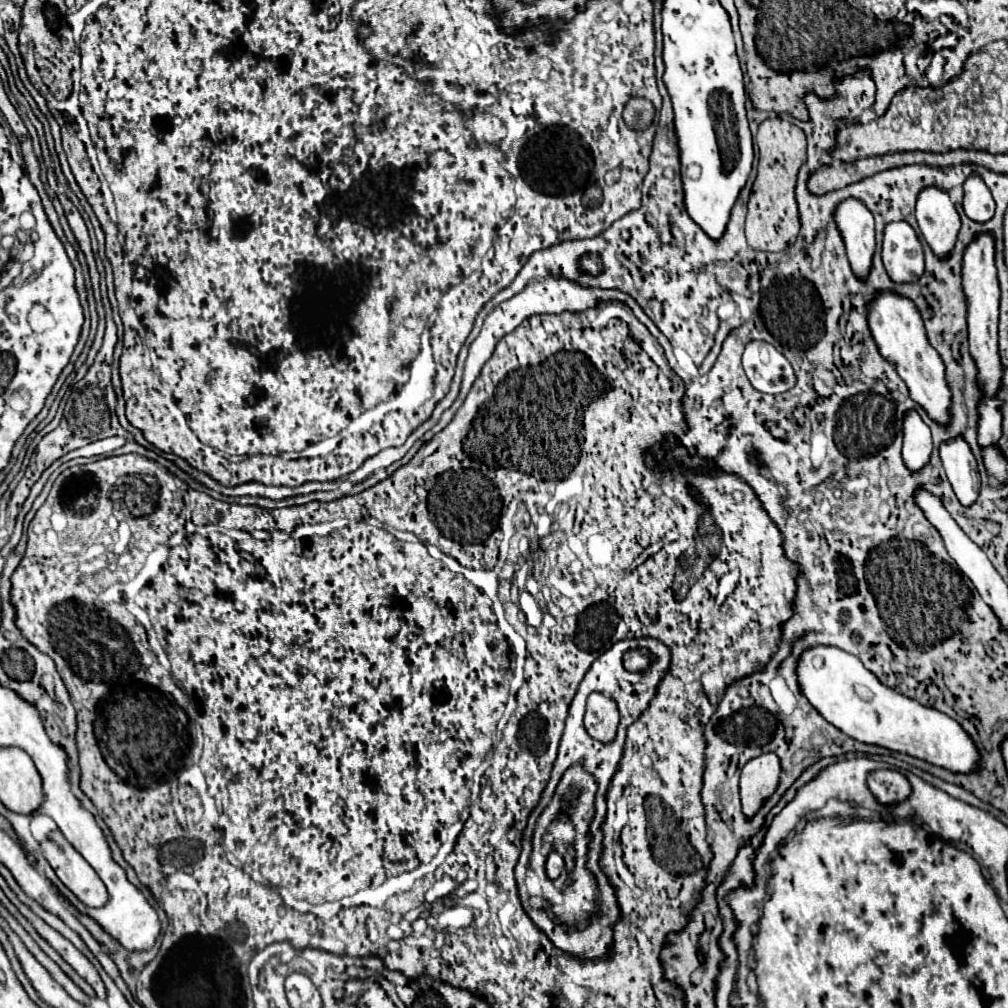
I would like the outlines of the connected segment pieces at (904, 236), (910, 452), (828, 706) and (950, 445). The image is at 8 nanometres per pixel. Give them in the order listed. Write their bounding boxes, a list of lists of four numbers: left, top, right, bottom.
[[882,221,922,283],[902,409,932,469],[796,645,980,775],[940,435,980,505]]

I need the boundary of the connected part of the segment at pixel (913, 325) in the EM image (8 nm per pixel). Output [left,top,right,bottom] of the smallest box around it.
[866,289,952,423]

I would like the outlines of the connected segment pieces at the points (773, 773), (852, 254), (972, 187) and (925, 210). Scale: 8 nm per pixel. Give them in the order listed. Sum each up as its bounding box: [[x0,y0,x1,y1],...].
[[740,753,780,815],[832,199,876,277],[962,173,994,221],[916,185,960,257]]

